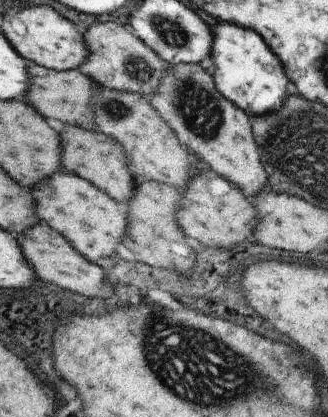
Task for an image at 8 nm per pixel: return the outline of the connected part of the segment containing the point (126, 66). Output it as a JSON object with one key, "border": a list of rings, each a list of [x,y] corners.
{"border":[[[97,22],[91,24],[83,34],[83,43],[87,47],[87,57],[79,65],[79,73],[86,75],[100,88],[115,89],[115,91],[127,91],[151,95],[161,77],[168,71],[170,63],[163,61],[146,43],[137,39],[125,25],[117,23]]]}

